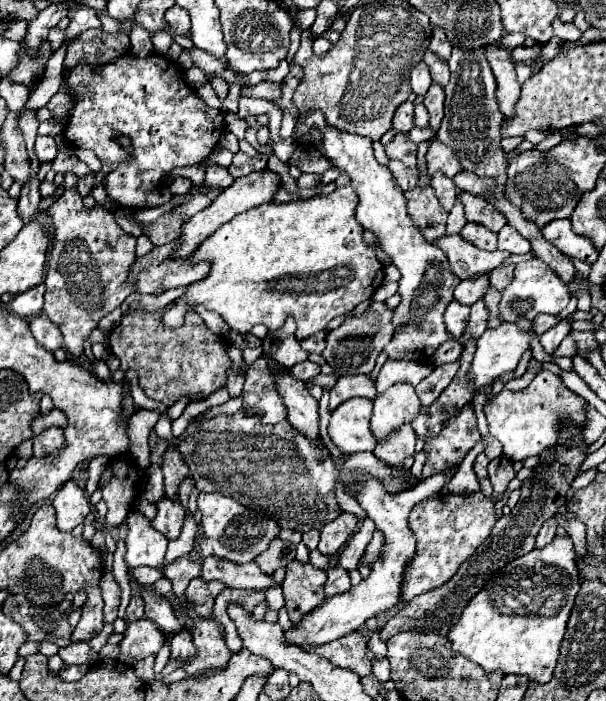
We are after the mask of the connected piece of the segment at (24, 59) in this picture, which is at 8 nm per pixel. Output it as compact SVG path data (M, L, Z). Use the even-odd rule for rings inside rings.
M44 40L44 44L40 44L40 56L28 56L28 52L24 52L24 42L20 46L22 46L20 60L18 60L16 68L12 70L10 80L34 90L40 84L40 80L44 80L44 64L48 62L48 56L52 56L54 50L48 40Z

